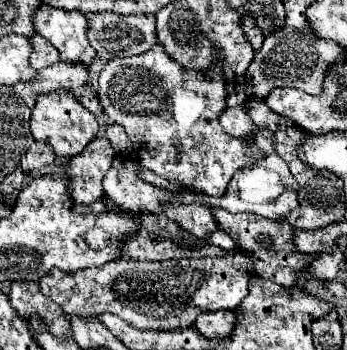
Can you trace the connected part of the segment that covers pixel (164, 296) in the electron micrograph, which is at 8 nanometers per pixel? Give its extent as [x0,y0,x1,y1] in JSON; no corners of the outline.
[40,252,254,330]

